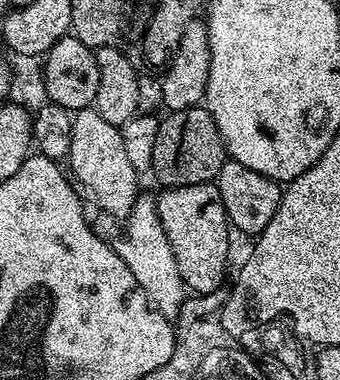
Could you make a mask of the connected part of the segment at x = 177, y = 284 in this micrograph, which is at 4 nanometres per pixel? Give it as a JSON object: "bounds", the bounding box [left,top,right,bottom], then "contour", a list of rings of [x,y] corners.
{"bounds":[118,194,186,321],"contour":[[[137,194],[134,205],[130,209],[130,217],[123,227],[124,240],[118,243],[118,250],[122,261],[126,261],[126,269],[134,273],[134,281],[138,281],[138,285],[144,290],[152,306],[161,311],[169,321],[175,320],[185,301],[186,288],[182,273],[178,273],[178,261],[174,261],[174,249],[158,217],[156,195]]]}

